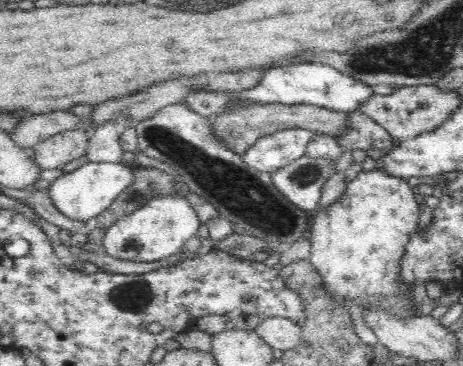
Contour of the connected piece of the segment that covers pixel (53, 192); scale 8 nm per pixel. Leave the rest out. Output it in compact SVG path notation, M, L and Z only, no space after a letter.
M89 161L70 173L63 173L50 182L48 188L53 207L61 216L70 222L89 222L97 219L117 199L117 196L127 188L132 179L134 167L119 163Z

